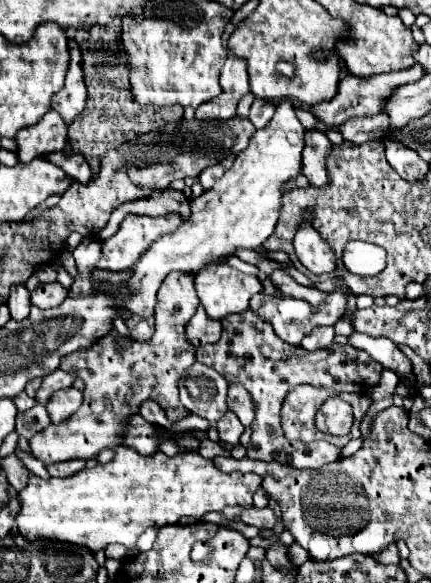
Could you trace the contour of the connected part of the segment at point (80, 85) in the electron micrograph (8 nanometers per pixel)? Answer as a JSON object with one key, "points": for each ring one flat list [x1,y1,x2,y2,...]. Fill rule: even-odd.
{"points":[[69,40,69,56,71,58,69,58,69,70,65,78,65,88,51,98,51,108,71,122,85,108,87,88,81,72,81,52,73,40]]}

